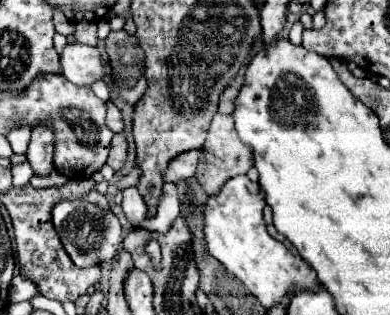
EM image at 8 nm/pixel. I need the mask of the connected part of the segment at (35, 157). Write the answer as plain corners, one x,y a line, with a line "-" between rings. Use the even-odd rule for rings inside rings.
39,124
33,128
25,156
35,176
49,176
53,172
53,132
49,124

